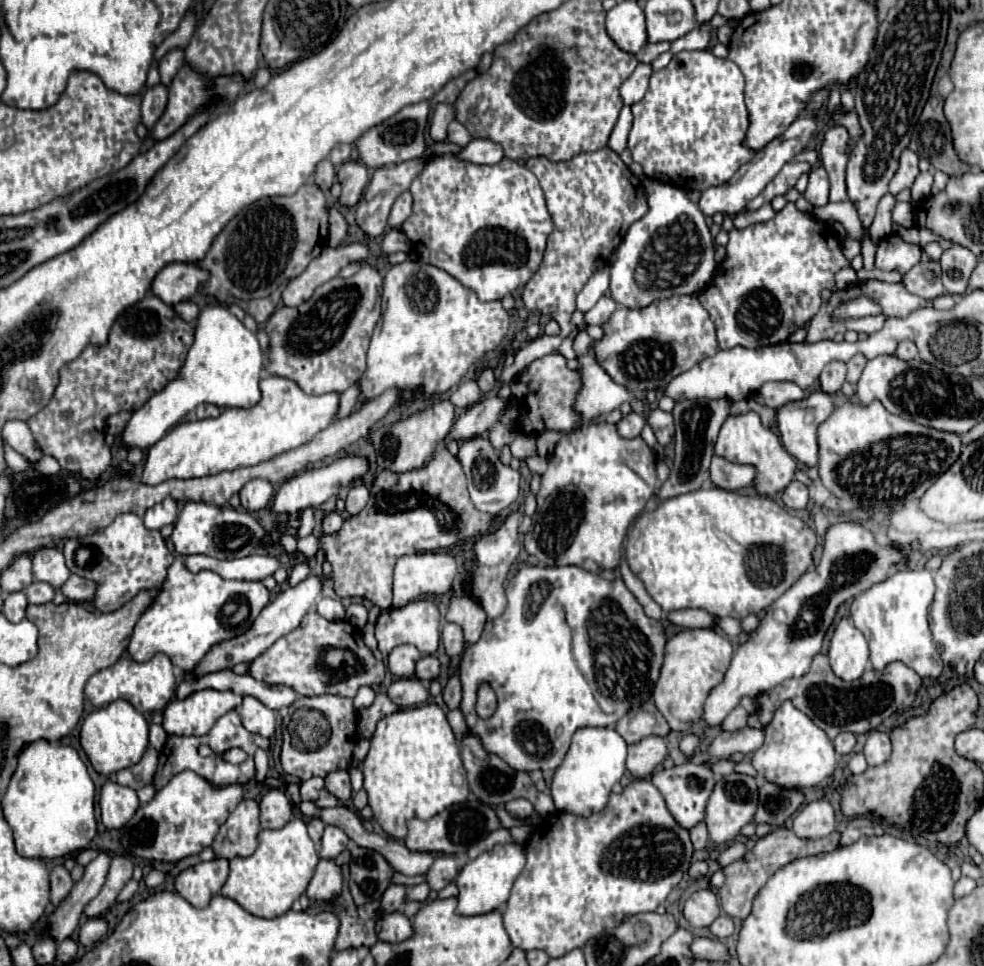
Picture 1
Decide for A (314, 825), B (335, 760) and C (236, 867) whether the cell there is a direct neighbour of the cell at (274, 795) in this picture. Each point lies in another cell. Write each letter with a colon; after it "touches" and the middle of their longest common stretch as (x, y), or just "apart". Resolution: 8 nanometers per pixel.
A: apart
B: apart
C: touches (279, 827)

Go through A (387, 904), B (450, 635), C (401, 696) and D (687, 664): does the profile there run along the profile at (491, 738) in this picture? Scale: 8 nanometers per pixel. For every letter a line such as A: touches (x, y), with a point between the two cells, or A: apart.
A: apart
B: touches (462, 652)
C: apart
D: touches (659, 669)

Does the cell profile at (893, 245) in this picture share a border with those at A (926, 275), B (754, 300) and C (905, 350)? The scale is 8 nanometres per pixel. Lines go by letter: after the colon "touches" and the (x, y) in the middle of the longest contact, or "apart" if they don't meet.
A: touches (913, 265)
B: apart
C: apart

